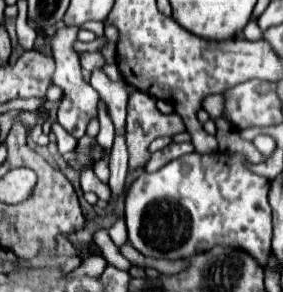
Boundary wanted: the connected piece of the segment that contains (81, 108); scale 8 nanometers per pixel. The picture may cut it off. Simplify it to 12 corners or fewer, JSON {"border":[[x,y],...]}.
{"border":[[79,26],[49,36],[53,84],[63,88],[59,124],[81,138],[99,94],[83,80]]}

